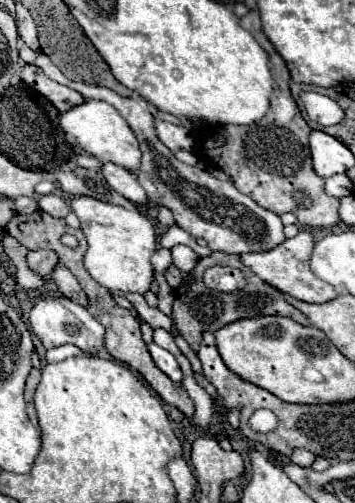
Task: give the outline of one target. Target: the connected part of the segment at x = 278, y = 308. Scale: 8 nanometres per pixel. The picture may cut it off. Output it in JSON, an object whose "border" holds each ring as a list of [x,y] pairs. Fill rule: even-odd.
{"border":[[[212,252],[210,256],[204,256],[198,260],[196,268],[190,272],[194,276],[194,282],[190,284],[190,292],[186,296],[178,296],[174,300],[174,308],[172,308],[172,318],[182,334],[182,338],[190,344],[192,350],[198,350],[200,346],[200,340],[202,340],[202,334],[206,330],[210,332],[216,332],[220,330],[222,326],[230,324],[230,322],[236,322],[236,320],[242,320],[242,318],[250,318],[250,316],[264,316],[264,314],[278,314],[278,316],[292,316],[296,310],[292,304],[288,304],[282,294],[268,286],[264,280],[260,280],[254,272],[250,272],[236,254],[222,254],[222,252]],[[214,264],[220,264],[220,266],[232,266],[232,268],[240,268],[246,276],[246,288],[244,290],[238,290],[238,292],[232,292],[232,294],[222,294],[222,292],[214,292],[210,288],[204,286],[202,282],[202,274],[206,268],[214,266]]]}

